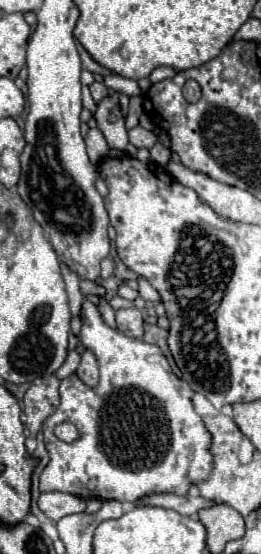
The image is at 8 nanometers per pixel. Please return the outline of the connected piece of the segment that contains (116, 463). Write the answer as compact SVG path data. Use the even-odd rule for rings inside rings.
M83 300L81 308L81 342L85 350L91 350L97 356L101 378L95 388L87 388L81 380L61 380L61 404L53 416L45 420L43 434L45 446L49 450L51 462L41 474L41 492L67 492L79 498L101 498L101 500L119 500L131 502L135 506L141 504L143 496L151 494L185 494L191 484L207 480L211 474L211 454L209 442L211 436L203 426L199 414L195 414L191 396L193 390L187 382L177 378L161 354L161 350L153 344L147 344L137 338L129 338L121 334L117 328L111 328L103 322L97 306L91 300ZM61 422L73 422L81 438L65 444L55 438L53 428Z

